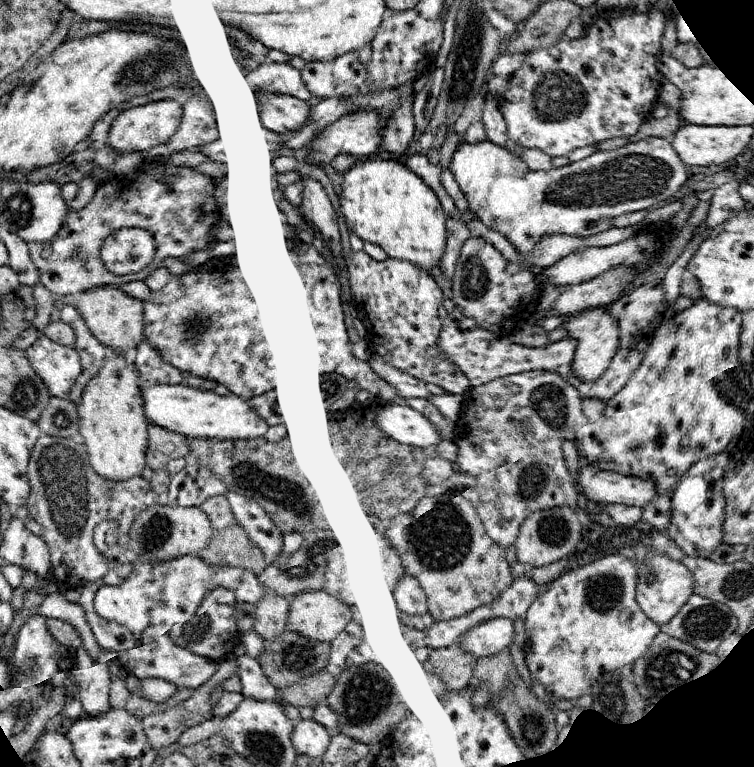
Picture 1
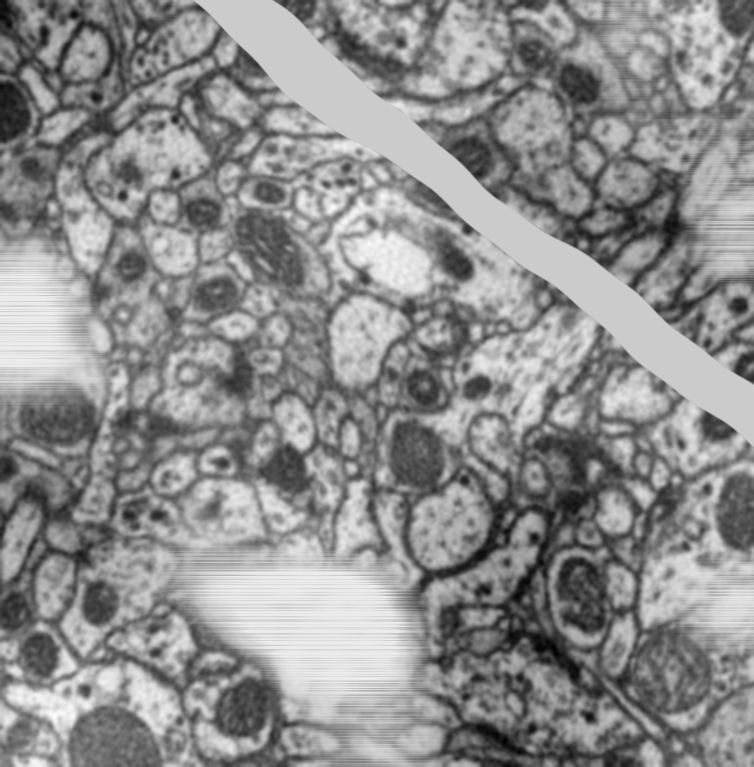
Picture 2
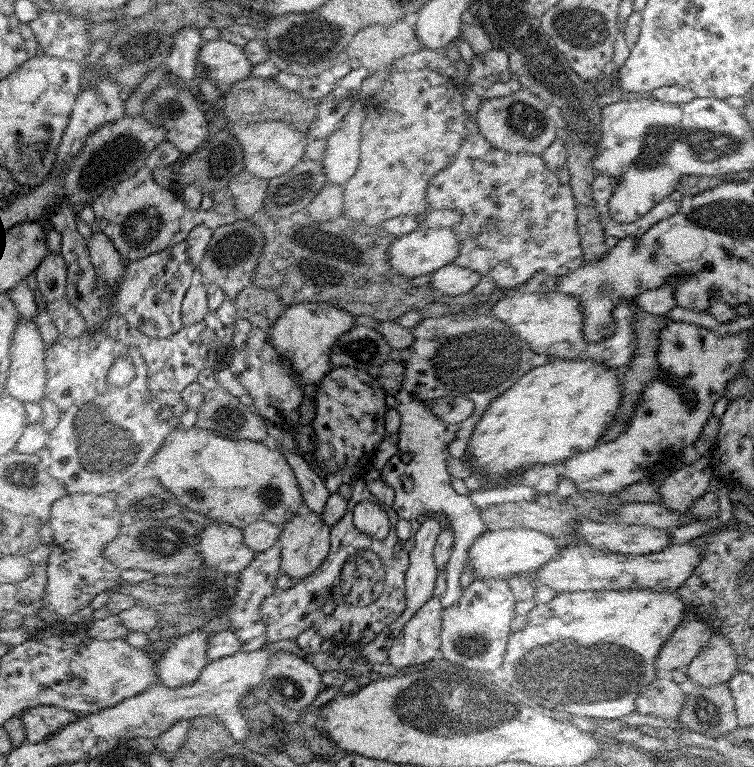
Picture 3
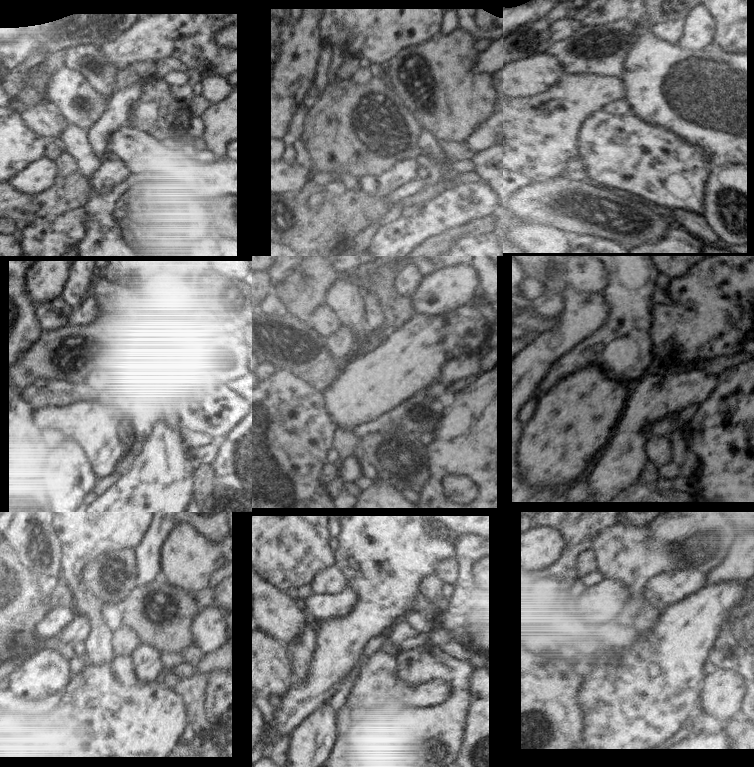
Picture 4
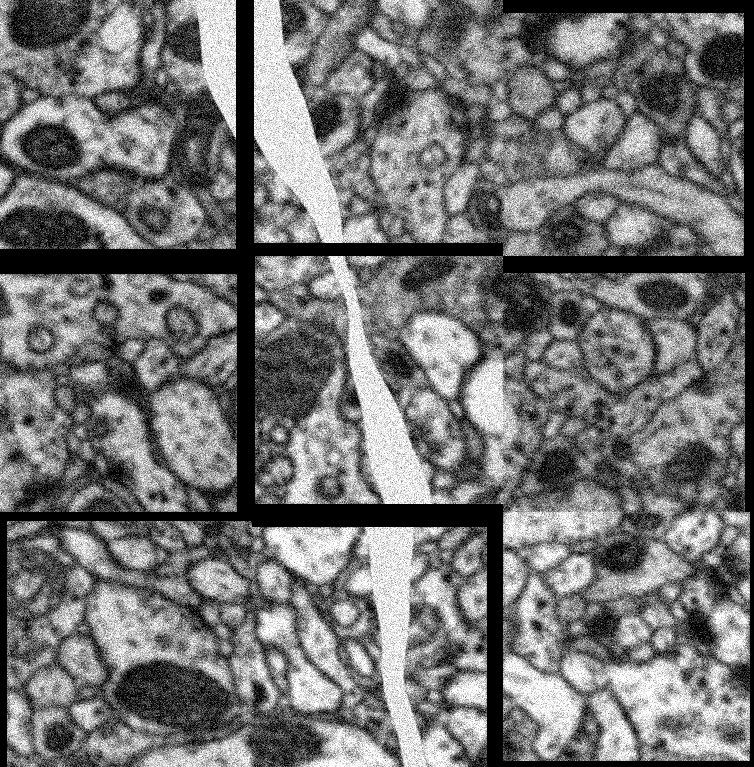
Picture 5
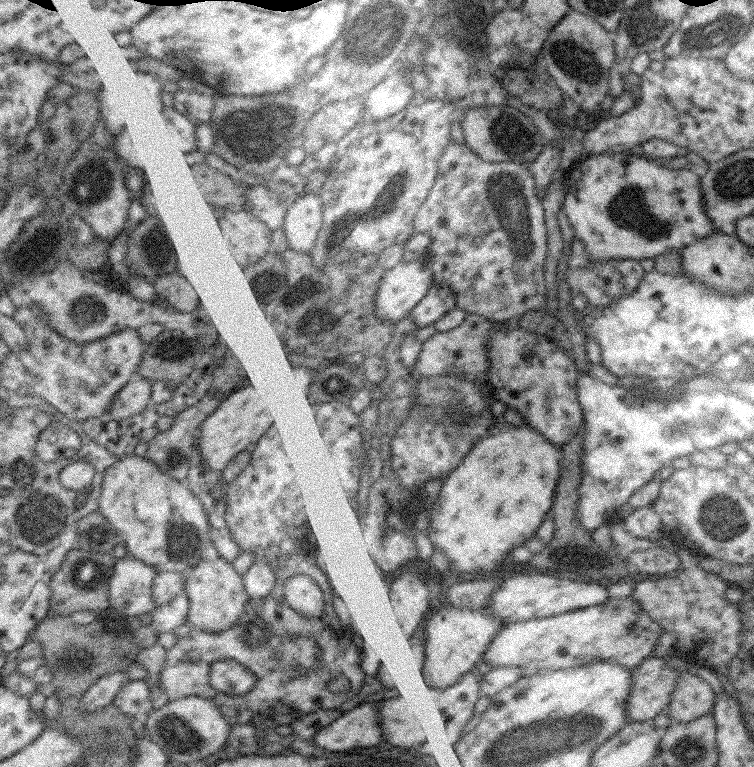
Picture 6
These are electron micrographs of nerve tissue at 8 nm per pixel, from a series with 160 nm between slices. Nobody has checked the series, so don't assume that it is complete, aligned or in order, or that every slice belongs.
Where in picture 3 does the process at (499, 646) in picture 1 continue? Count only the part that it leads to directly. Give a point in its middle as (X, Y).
(439, 25)

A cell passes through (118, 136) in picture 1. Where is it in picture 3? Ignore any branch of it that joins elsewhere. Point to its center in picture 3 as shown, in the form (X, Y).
(421, 641)

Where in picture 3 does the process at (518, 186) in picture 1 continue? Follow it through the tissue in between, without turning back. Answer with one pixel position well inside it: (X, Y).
(705, 365)

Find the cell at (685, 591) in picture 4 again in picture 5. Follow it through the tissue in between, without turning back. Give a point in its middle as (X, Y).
(139, 553)

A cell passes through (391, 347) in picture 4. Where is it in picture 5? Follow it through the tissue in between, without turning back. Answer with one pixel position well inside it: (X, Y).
(444, 348)

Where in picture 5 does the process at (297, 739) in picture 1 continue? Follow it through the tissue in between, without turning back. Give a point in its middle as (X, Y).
(594, 127)

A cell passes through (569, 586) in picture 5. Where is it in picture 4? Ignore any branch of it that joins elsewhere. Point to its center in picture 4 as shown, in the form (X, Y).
(209, 628)

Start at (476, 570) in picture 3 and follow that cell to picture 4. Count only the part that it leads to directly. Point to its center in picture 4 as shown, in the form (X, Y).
(602, 602)

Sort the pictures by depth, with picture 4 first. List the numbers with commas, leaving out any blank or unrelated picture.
4, 2, 5, 3, 6, 1

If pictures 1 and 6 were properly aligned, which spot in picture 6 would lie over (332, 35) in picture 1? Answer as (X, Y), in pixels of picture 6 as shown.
(521, 717)

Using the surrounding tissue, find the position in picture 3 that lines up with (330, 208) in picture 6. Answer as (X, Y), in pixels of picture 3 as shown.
(372, 130)

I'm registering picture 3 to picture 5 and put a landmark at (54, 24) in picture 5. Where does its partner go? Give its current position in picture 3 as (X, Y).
(733, 27)

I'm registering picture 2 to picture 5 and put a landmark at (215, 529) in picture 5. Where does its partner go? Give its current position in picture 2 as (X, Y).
(561, 495)

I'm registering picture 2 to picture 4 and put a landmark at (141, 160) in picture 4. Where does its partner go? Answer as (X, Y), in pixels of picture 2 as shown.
(71, 166)

